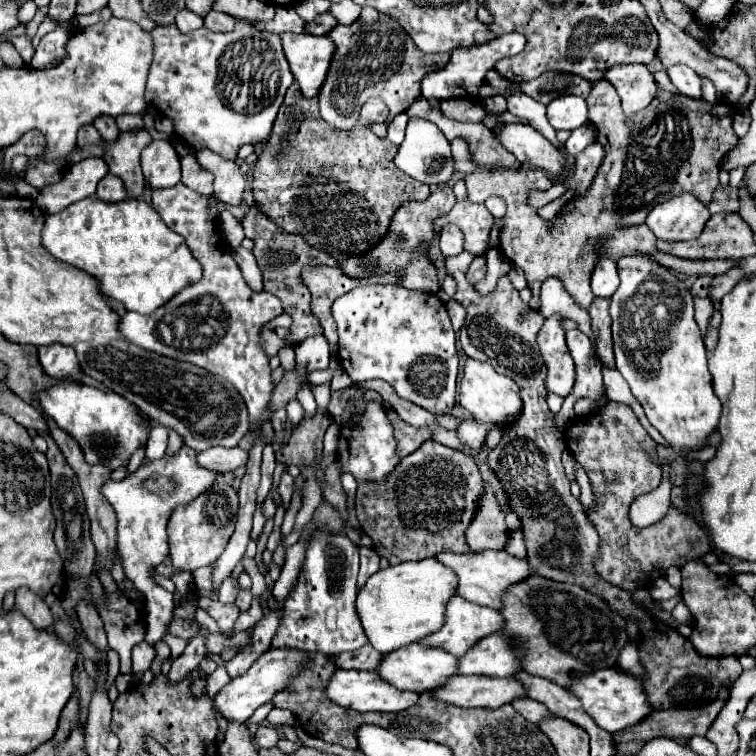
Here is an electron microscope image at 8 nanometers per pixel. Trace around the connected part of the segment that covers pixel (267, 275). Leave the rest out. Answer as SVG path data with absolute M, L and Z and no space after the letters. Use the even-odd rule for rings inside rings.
M256 205L250 209L250 213L242 221L242 225L244 225L246 237L254 241L252 251L254 251L256 263L264 275L264 291L276 295L282 301L284 311L292 317L288 341L304 341L312 335L320 335L318 329L322 331L322 327L320 327L320 321L316 317L312 317L310 291L302 283L302 269L306 265L332 267L332 265L336 265L336 261L328 253L322 253L322 251L316 251L314 247L308 247L308 243L304 243L304 239L300 239L300 235L290 235L290 233L282 231L280 227L276 227L276 223L272 223L266 215L260 215Z

